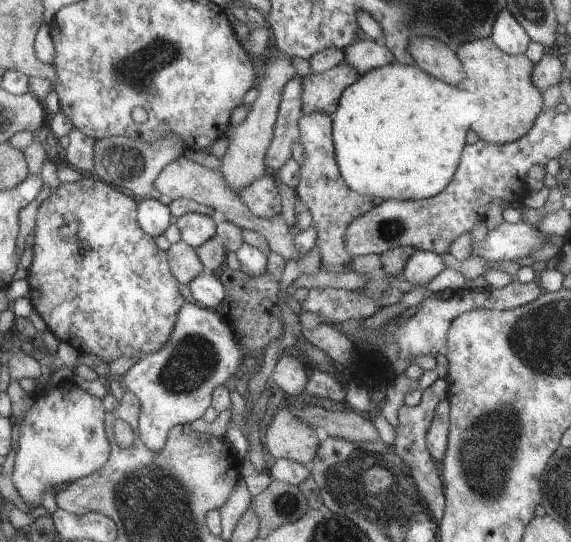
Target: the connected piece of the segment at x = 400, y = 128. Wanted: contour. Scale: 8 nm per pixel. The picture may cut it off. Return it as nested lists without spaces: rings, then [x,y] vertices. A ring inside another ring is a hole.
[[[397,61],[389,65],[378,67],[360,75],[360,79],[354,81],[343,95],[340,97],[339,107],[332,113],[332,139],[335,141],[336,161],[339,163],[340,173],[348,186],[358,194],[367,195],[367,197],[383,197],[384,200],[422,200],[436,196],[444,191],[452,180],[455,179],[456,169],[459,167],[461,151],[465,147],[465,135],[469,131],[469,123],[476,121],[476,109],[471,103],[470,93],[463,90],[461,86],[451,85],[448,82],[441,81],[440,78],[433,77],[425,73],[417,65],[402,64]]]

